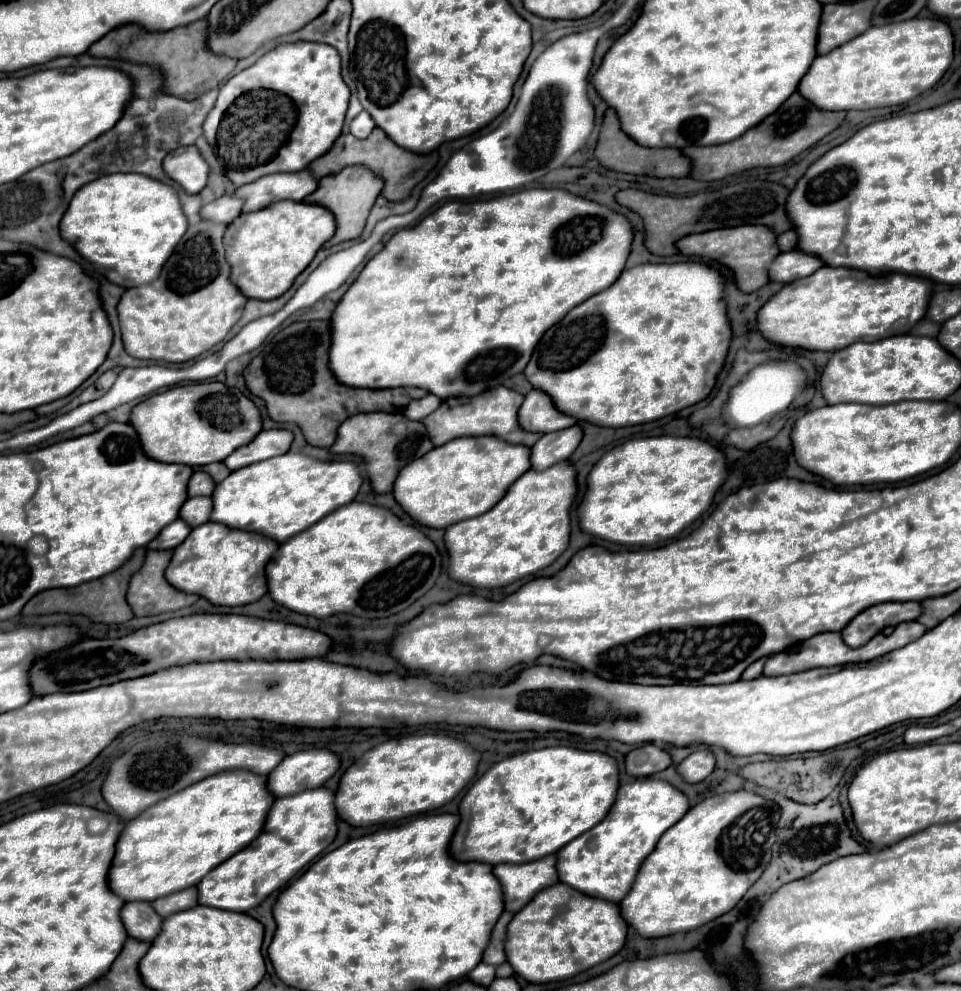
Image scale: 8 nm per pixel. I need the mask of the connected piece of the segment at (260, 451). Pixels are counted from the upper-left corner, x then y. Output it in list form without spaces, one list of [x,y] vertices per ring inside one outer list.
[[[286,428],[262,430],[250,444],[234,450],[224,462],[230,470],[238,470],[248,464],[286,454],[292,446],[292,440],[294,440],[294,434]]]

